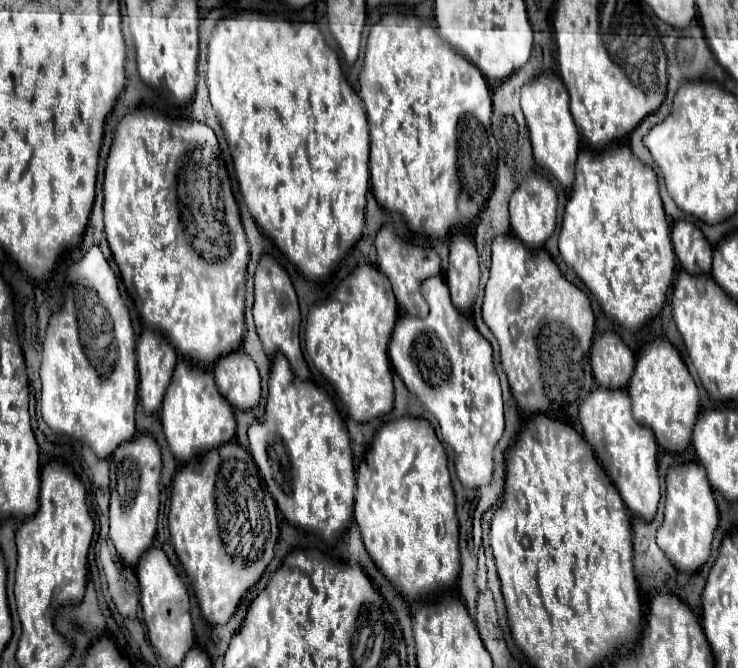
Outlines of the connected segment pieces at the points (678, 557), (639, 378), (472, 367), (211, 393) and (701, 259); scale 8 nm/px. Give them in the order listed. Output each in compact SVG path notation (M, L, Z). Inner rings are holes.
M696 462L670 466L666 474L666 492L664 522L658 528L656 542L680 572L694 572L710 558L710 544L718 526L718 506L710 482L706 482L706 470Z
M656 336L652 348L644 348L638 354L636 370L626 388L632 400L632 412L636 422L650 426L656 440L666 452L682 452L690 442L690 430L698 418L698 388L690 376L680 352L664 336Z
M434 276L422 282L422 296L430 306L430 314L426 318L410 318L408 314L402 314L396 320L388 350L390 362L408 390L416 394L438 420L440 440L454 452L454 468L460 482L468 488L486 486L492 482L494 446L504 434L504 402L492 344L476 330L474 322L466 314L458 314L458 310L454 310L454 304L450 302L450 290L446 290L442 276Z
M184 360L178 362L172 382L166 390L166 398L162 404L162 426L166 442L176 456L176 460L186 462L196 452L206 452L230 442L236 436L236 416L230 406L226 406L226 398L218 394L214 386L214 376L198 366L190 366Z
M676 220L670 230L676 256L684 270L690 274L710 274L712 244L706 240L700 228L692 222Z

